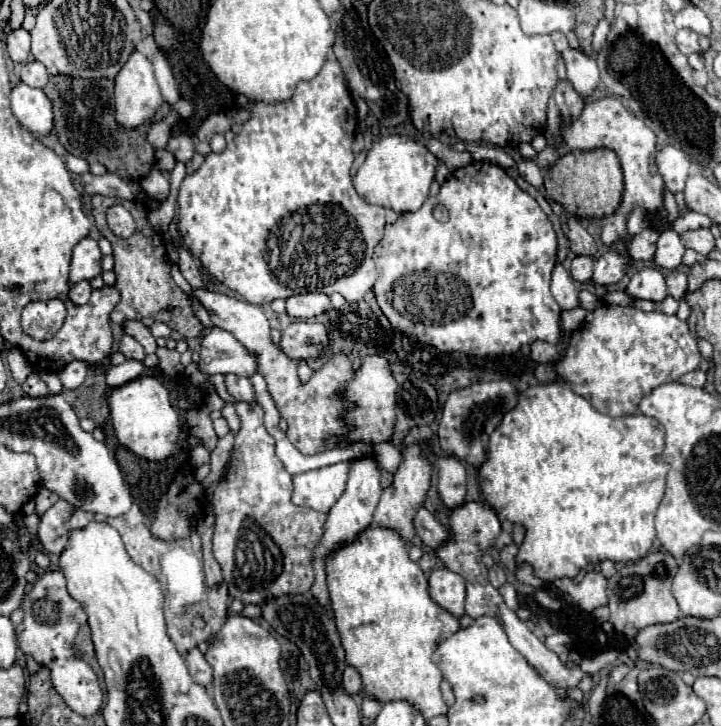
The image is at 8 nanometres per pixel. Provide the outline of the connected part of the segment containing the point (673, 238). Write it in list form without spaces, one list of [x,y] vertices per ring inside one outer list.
[[[665,229],[659,235],[657,241],[657,253],[655,253],[655,263],[663,269],[677,269],[681,265],[685,247],[681,243],[681,237],[673,229]]]

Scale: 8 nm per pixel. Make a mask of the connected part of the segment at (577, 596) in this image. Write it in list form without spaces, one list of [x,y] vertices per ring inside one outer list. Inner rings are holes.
[[[589,571],[579,585],[569,579],[561,579],[557,581],[557,587],[559,591],[569,593],[583,611],[591,613],[607,605],[607,579],[601,571]]]

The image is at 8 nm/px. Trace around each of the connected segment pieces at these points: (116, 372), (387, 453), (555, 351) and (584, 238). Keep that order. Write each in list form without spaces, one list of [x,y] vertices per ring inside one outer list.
[[[125,361],[123,365],[117,365],[117,367],[111,367],[107,373],[105,373],[105,383],[109,387],[121,387],[133,379],[137,379],[143,371],[143,363],[141,361]]]
[[[379,443],[379,445],[373,447],[373,451],[375,451],[375,455],[377,455],[379,465],[381,465],[385,471],[391,471],[391,473],[393,473],[395,467],[399,465],[399,461],[401,461],[399,449],[395,449],[391,443]]]
[[[535,341],[531,345],[531,359],[537,363],[549,363],[555,361],[561,355],[561,347],[559,345],[551,345],[545,341]]]
[[[571,217],[571,219],[567,221],[567,225],[569,225],[567,237],[569,237],[569,243],[571,243],[571,251],[573,251],[575,255],[595,257],[595,253],[597,253],[595,241],[593,241],[593,237],[581,227],[581,223],[579,223],[575,217]]]

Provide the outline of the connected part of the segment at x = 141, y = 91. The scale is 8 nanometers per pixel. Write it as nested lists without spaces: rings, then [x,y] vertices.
[[[133,51],[129,61],[115,77],[115,111],[123,127],[137,127],[153,117],[161,107],[163,95],[153,75],[151,61]]]

